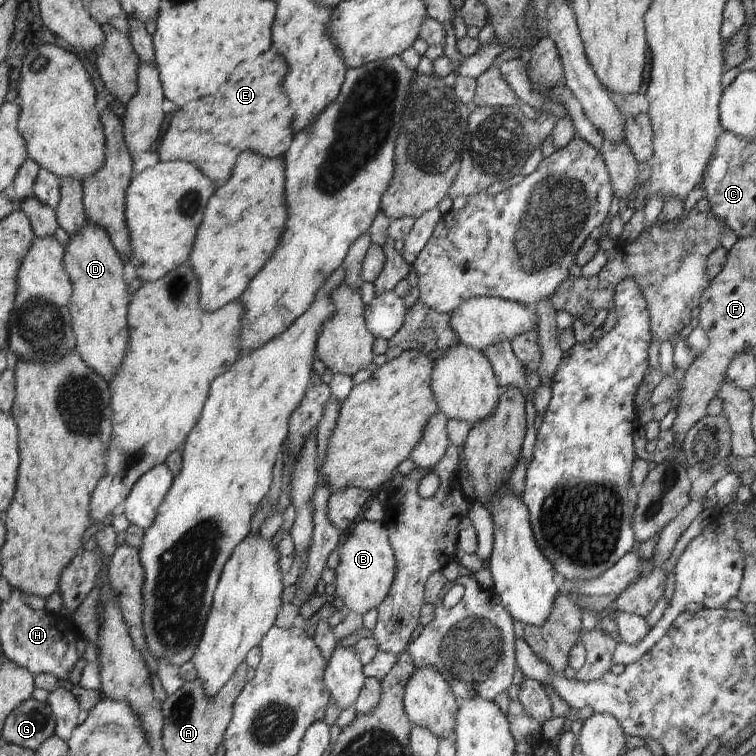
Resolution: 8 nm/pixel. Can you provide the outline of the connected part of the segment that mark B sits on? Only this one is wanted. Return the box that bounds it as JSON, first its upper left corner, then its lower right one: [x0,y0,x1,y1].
[335,517,396,616]

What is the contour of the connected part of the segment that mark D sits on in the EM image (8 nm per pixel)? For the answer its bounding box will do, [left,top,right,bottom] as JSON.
[62,223,131,380]

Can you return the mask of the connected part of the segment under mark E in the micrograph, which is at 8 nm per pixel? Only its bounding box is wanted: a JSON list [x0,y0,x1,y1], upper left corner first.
[160,45,294,184]

